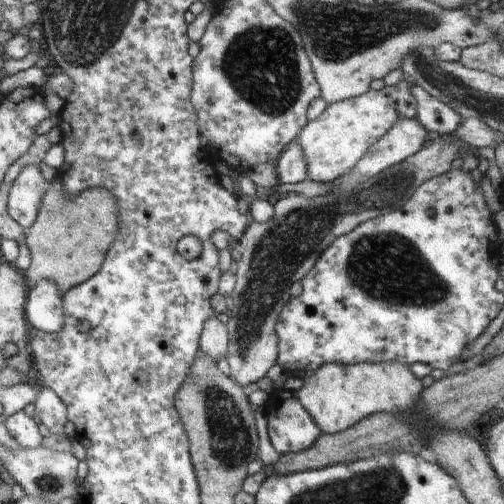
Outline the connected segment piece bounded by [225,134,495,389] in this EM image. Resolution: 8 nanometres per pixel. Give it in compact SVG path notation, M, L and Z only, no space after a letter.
M456 134L445 135L442 138L431 138L423 147L412 156L406 157L402 162L383 170L380 174L366 179L366 182L351 193L343 193L338 197L333 195L320 195L308 198L303 195L281 195L273 199L273 215L264 224L253 221L243 232L237 241L242 246L242 256L238 261L235 273L235 287L229 299L226 328L229 334L226 358L229 364L229 377L235 380L240 388L250 386L252 382L266 376L268 369L277 362L277 336L275 324L279 314L282 313L285 304L290 300L290 286L298 282L310 272L318 257L324 249L340 235L354 230L364 221L389 213L400 208L414 194L414 191L426 180L444 174L451 169L450 163L455 158L463 158L468 169L476 173L480 158L486 158L491 164L495 160L495 150L492 147L480 147L479 149L469 145Z

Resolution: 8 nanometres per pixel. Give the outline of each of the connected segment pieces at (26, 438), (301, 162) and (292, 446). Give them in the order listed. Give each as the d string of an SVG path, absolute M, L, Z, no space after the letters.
M24 409L8 416L5 425L9 435L22 447L35 449L42 444L42 440L46 440L46 436L42 436L42 421L38 415L28 415Z
M298 139L292 140L283 150L275 165L280 183L298 184L298 182L304 182L311 178L308 174L303 148Z
M295 394L281 401L268 401L264 407L267 410L269 438L281 454L303 451L322 435L322 429Z

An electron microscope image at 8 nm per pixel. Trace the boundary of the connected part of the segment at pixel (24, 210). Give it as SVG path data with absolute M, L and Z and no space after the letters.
M38 165L24 166L9 190L7 211L10 218L25 230L32 227L48 187Z

